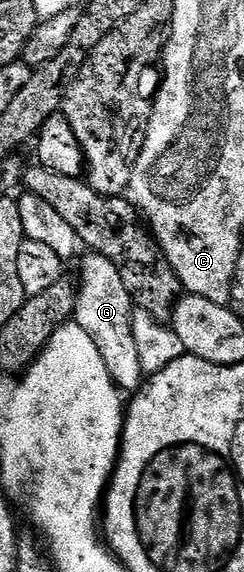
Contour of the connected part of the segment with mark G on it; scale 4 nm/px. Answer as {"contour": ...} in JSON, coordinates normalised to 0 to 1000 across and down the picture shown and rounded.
{"contour":[[[361,444],[340,449],[336,460],[344,470],[332,472],[328,483],[344,498],[320,503],[324,533],[303,554],[307,565],[324,566],[336,577],[352,577],[369,591],[385,591],[475,677],[512,687],[557,689],[578,684],[598,656],[582,628],[570,626],[557,566],[549,558],[541,559],[541,512],[525,509],[492,467],[463,449]]]}

